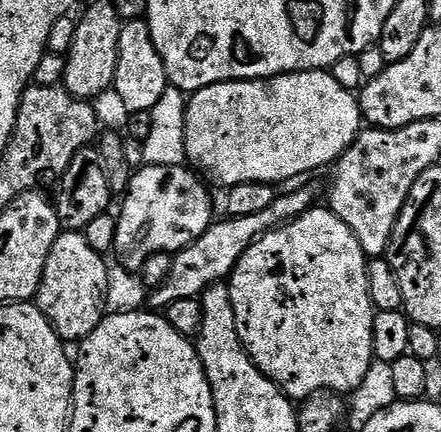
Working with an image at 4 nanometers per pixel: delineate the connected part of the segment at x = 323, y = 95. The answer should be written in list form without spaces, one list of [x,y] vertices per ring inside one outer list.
[[[311,69],[307,73],[285,73],[282,77],[266,77],[260,81],[224,81],[197,89],[194,94],[187,101],[185,140],[188,146],[197,144],[209,156],[206,167],[225,187],[256,181],[289,181],[312,169],[332,166],[363,129],[358,94],[352,89],[344,89],[329,71]]]

